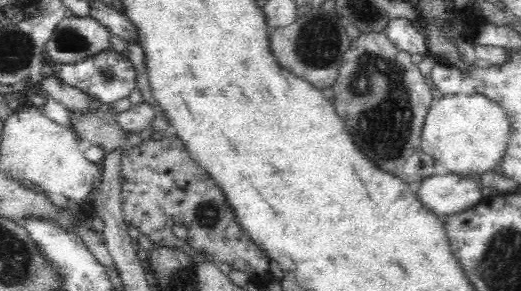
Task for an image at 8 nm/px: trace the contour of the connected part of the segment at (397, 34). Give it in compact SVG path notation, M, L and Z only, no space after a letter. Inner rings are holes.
M406 18L392 19L386 25L385 33L400 51L410 55L429 55L422 31L415 22Z

